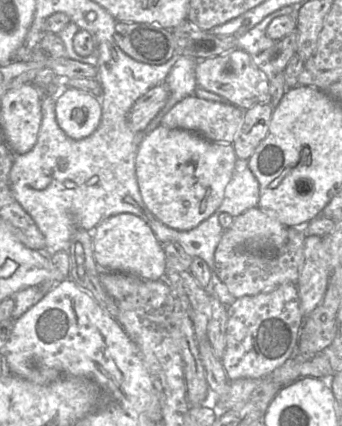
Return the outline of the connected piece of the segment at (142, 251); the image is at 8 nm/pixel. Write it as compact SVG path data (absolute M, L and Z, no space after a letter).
M121 213L102 221L92 231L95 261L101 271L121 272L153 281L164 277L167 260L163 244L150 226L130 213Z

